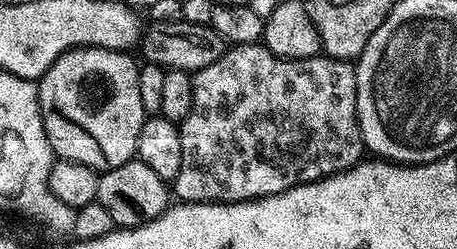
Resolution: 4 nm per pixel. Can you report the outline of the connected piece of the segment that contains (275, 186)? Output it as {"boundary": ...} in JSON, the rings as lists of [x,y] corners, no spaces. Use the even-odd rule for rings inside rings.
{"boundary":[[[262,42],[258,44],[236,44],[228,47],[217,62],[205,66],[192,75],[193,106],[189,114],[179,125],[181,134],[181,170],[173,181],[173,196],[184,204],[236,204],[242,200],[260,200],[262,196],[281,194],[297,184],[311,184],[315,180],[324,180],[336,172],[360,163],[364,159],[363,135],[359,129],[357,114],[357,78],[354,67],[346,60],[332,60],[326,54],[310,56],[304,60],[283,60],[274,56]]]}

